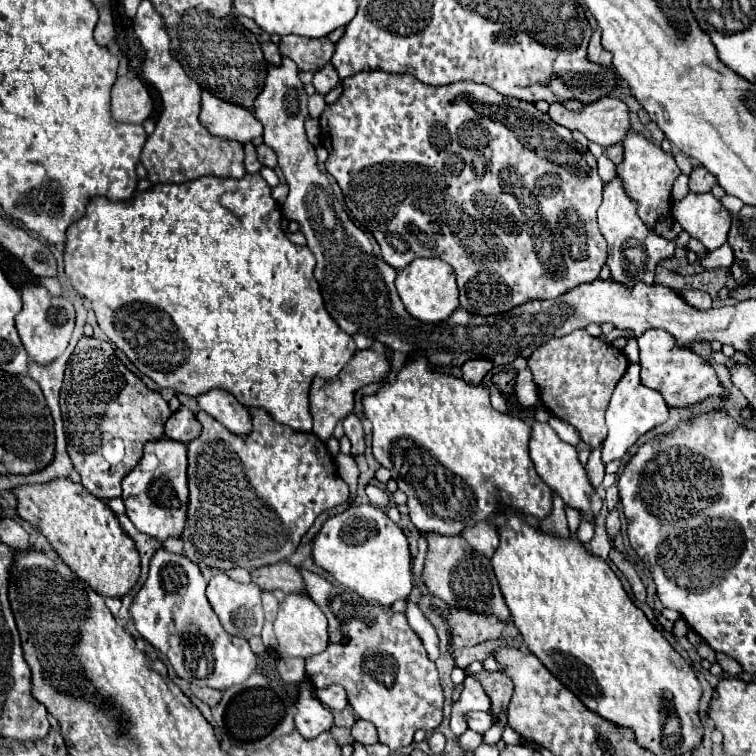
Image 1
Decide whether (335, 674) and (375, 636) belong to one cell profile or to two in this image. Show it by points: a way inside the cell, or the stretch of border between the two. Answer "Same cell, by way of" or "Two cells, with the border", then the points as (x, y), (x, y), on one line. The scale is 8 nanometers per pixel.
Same cell, by way of (358, 651)

